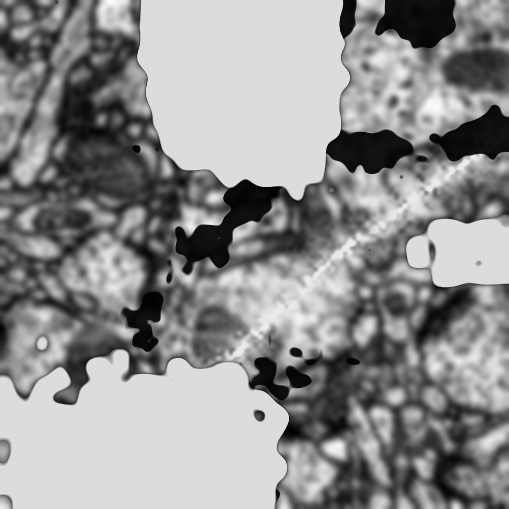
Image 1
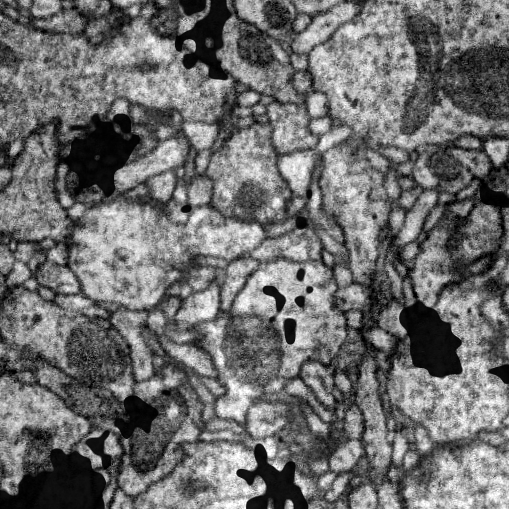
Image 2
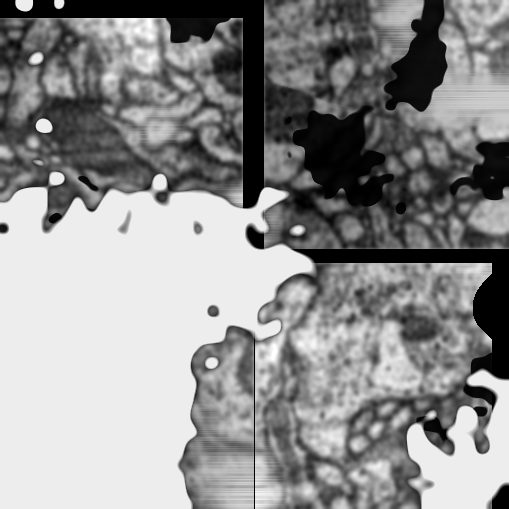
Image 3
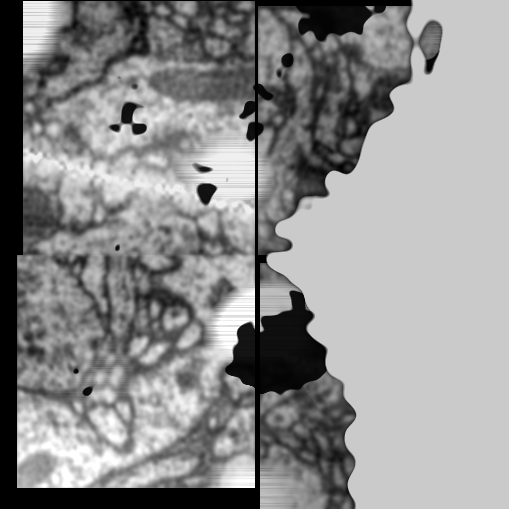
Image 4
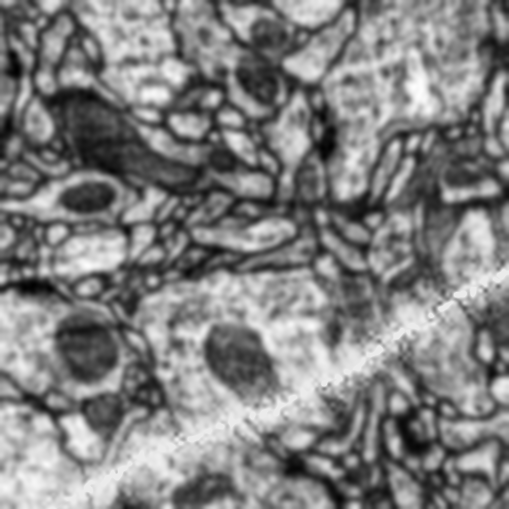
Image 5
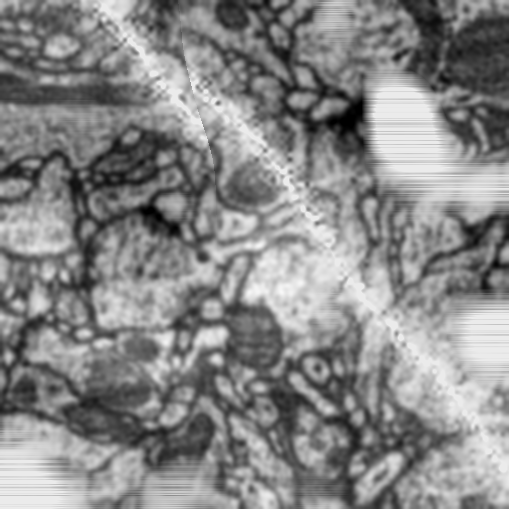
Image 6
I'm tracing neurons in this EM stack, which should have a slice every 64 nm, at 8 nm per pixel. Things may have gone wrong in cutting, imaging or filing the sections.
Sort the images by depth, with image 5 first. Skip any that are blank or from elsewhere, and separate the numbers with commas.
5, 3, 1, 2, 6, 4

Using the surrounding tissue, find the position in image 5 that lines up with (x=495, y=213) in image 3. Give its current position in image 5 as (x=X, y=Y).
(x=480, y=460)

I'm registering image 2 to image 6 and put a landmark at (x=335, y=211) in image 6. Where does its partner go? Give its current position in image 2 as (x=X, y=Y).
(x=346, y=239)

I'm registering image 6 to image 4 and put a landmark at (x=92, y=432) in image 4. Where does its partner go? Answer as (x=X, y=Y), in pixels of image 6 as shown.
(x=406, y=474)

